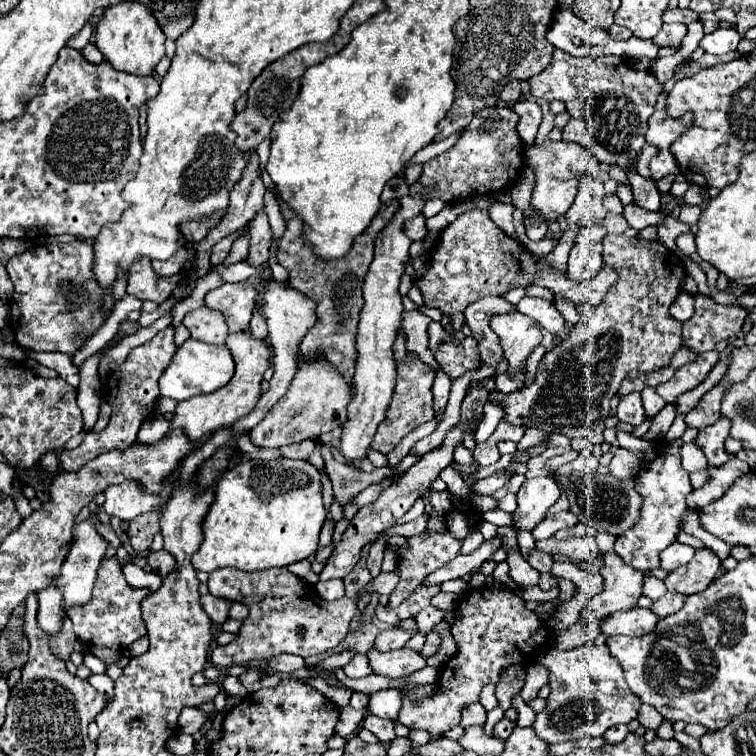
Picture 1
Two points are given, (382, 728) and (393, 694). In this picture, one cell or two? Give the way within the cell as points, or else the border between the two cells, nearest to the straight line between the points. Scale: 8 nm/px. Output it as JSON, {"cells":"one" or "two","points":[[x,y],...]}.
{"cells":"two","points":[[369,714],[377,715],[378,717],[384,719],[391,719],[392,721],[395,721]]}

